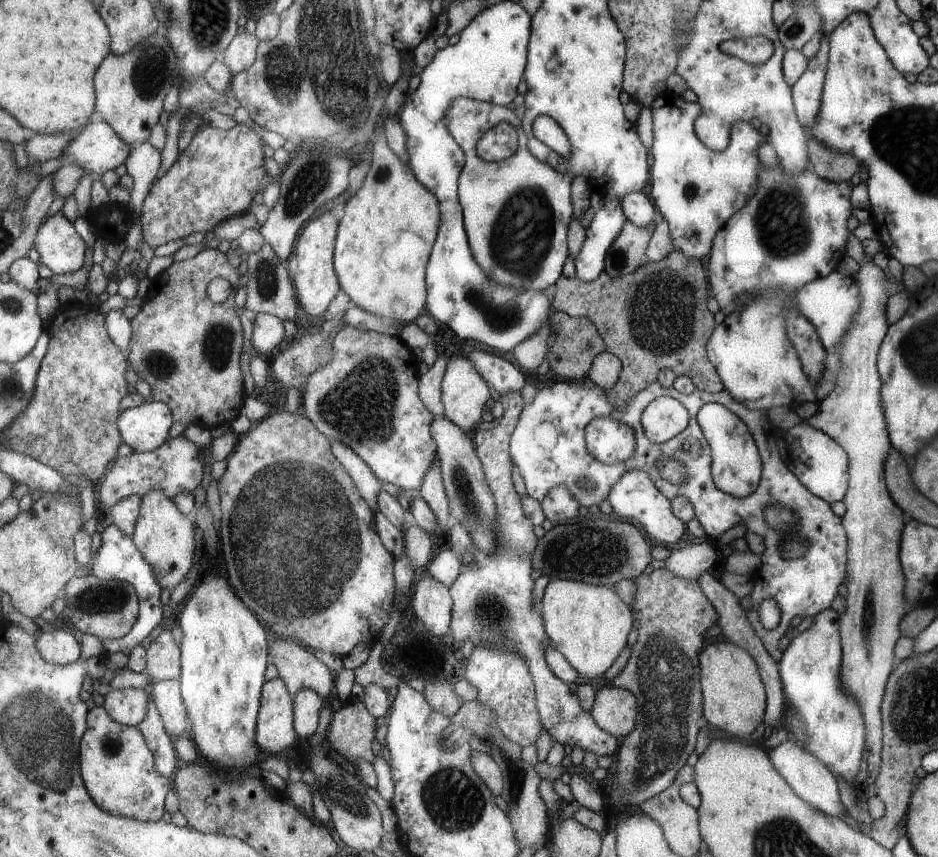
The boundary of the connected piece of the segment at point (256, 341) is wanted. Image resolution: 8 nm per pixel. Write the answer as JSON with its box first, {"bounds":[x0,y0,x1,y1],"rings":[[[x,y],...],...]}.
{"bounds":[251,313,285,357],"rings":[[[258,313],[251,339],[257,354],[269,357],[278,353],[285,344],[283,320],[269,313]]]}

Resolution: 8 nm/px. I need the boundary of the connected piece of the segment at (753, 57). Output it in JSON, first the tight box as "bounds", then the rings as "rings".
{"bounds":[722,36,773,65],"rings":[[[756,36],[746,39],[737,37],[724,42],[722,49],[729,55],[743,59],[743,62],[760,65],[771,56],[773,45],[765,37]]]}

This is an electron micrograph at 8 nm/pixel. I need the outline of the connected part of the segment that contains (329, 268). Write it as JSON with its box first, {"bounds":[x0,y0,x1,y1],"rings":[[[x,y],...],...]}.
{"bounds":[292,206,339,316],"rings":[[[333,206],[307,222],[296,244],[297,266],[292,269],[295,288],[299,292],[299,303],[309,316],[319,316],[339,290],[338,278],[335,278],[333,240],[338,230],[337,220],[333,216]]]}

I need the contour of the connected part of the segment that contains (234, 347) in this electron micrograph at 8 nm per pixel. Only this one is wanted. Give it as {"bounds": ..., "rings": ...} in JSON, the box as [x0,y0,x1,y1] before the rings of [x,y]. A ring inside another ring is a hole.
{"bounds":[127,248,249,431],"rings":[[[209,248],[202,250],[190,259],[175,261],[165,272],[162,272],[151,281],[141,310],[132,318],[132,327],[134,331],[127,350],[129,362],[137,376],[147,381],[152,386],[153,400],[166,402],[172,408],[174,417],[177,421],[189,421],[190,424],[201,426],[210,431],[216,426],[230,426],[229,422],[231,422],[233,418],[239,416],[239,409],[243,408],[243,402],[245,402],[245,398],[249,396],[245,390],[244,374],[241,366],[241,353],[245,342],[243,324],[241,324],[241,318],[239,318],[241,310],[235,306],[235,292],[239,290],[242,272],[243,267],[239,265],[237,261],[229,260],[229,256],[227,256],[226,253],[220,252],[218,249]],[[217,277],[226,278],[232,284],[234,290],[234,293],[221,304],[214,304],[211,298],[209,298],[209,292],[207,292],[211,281]]]}

